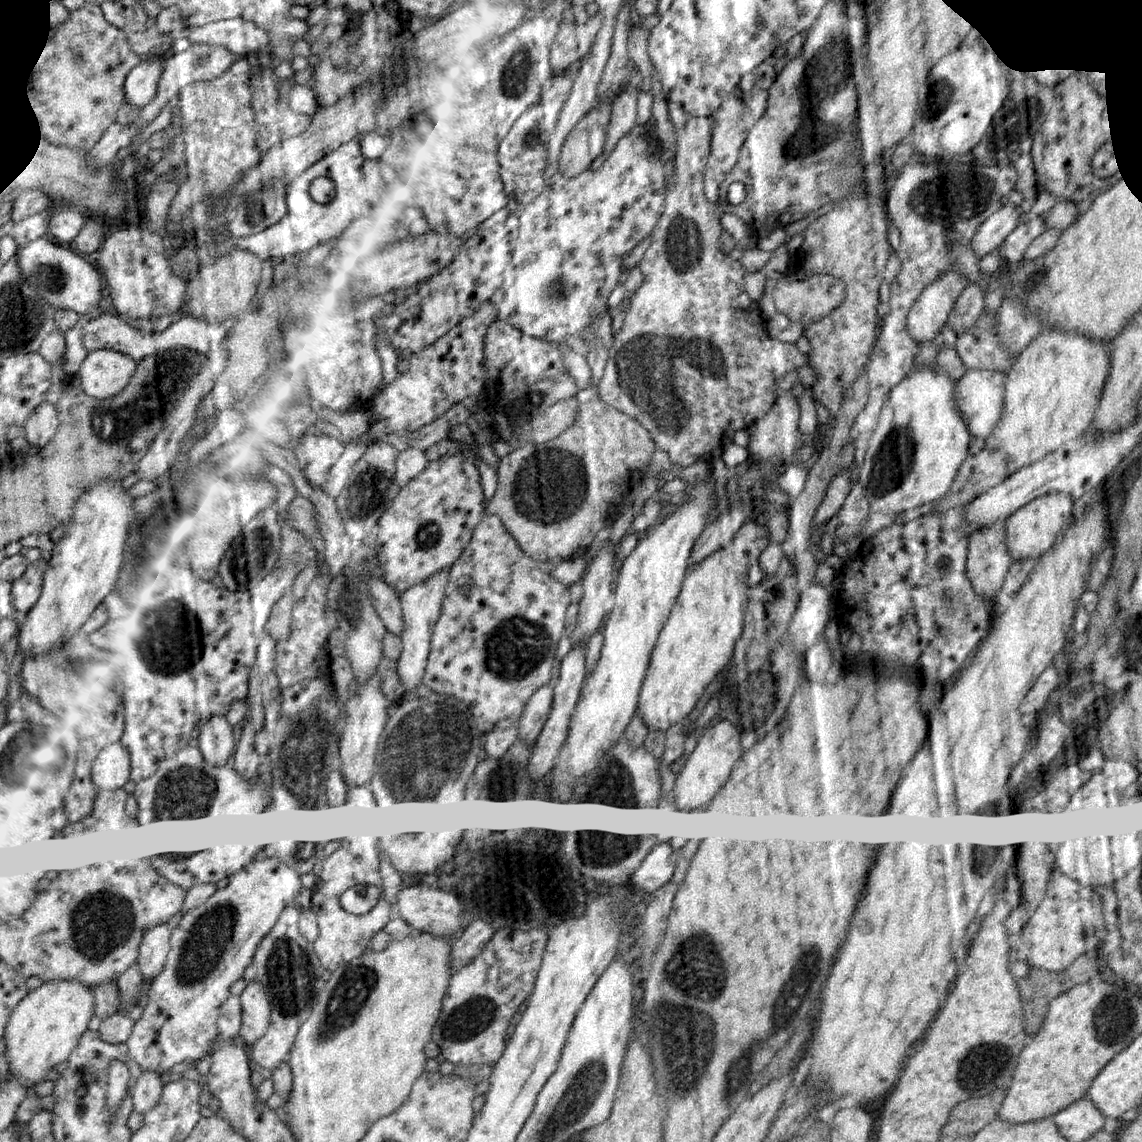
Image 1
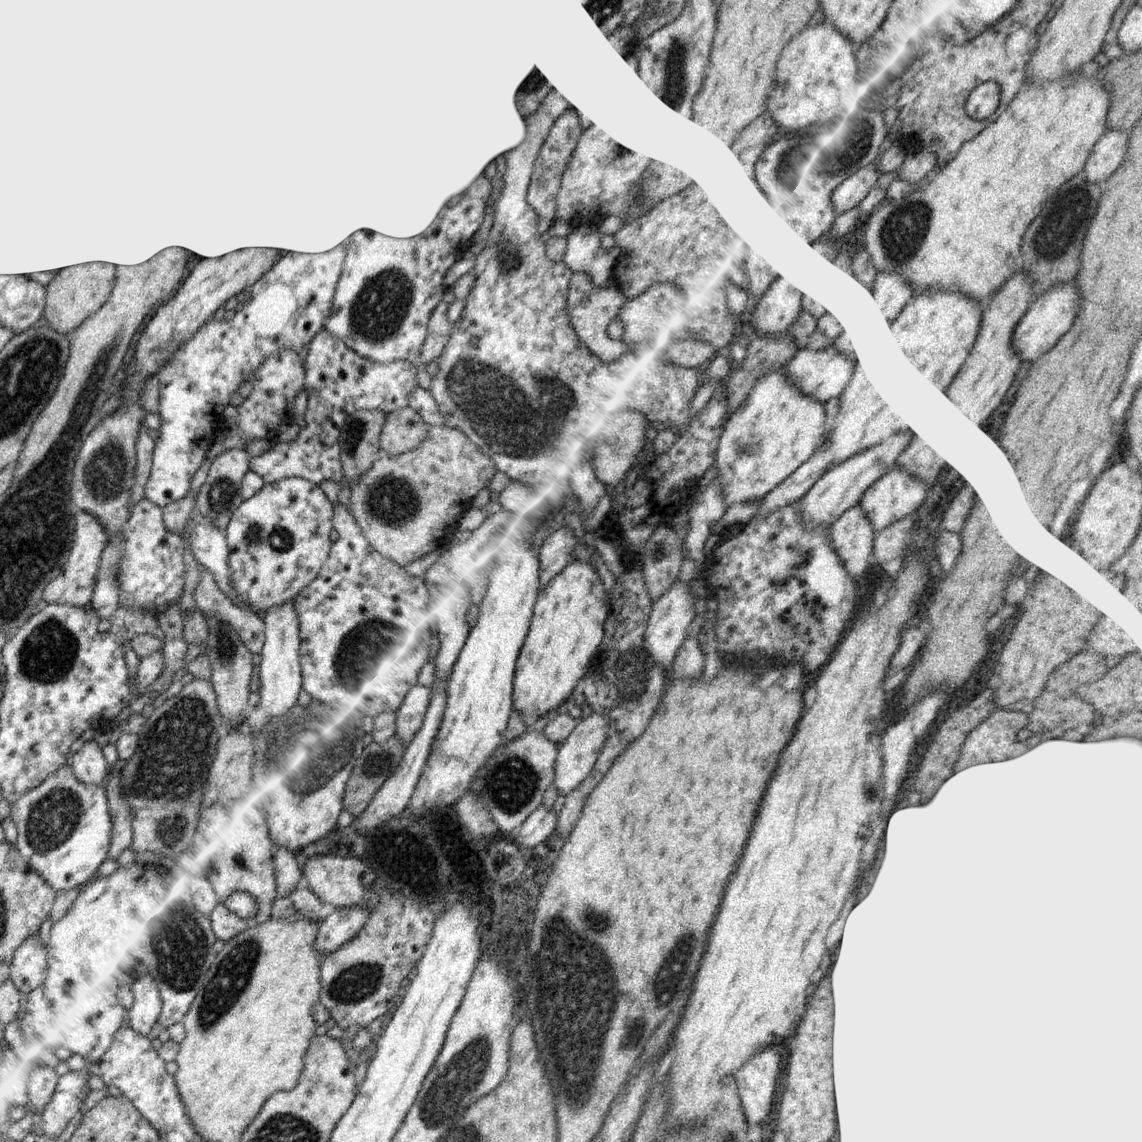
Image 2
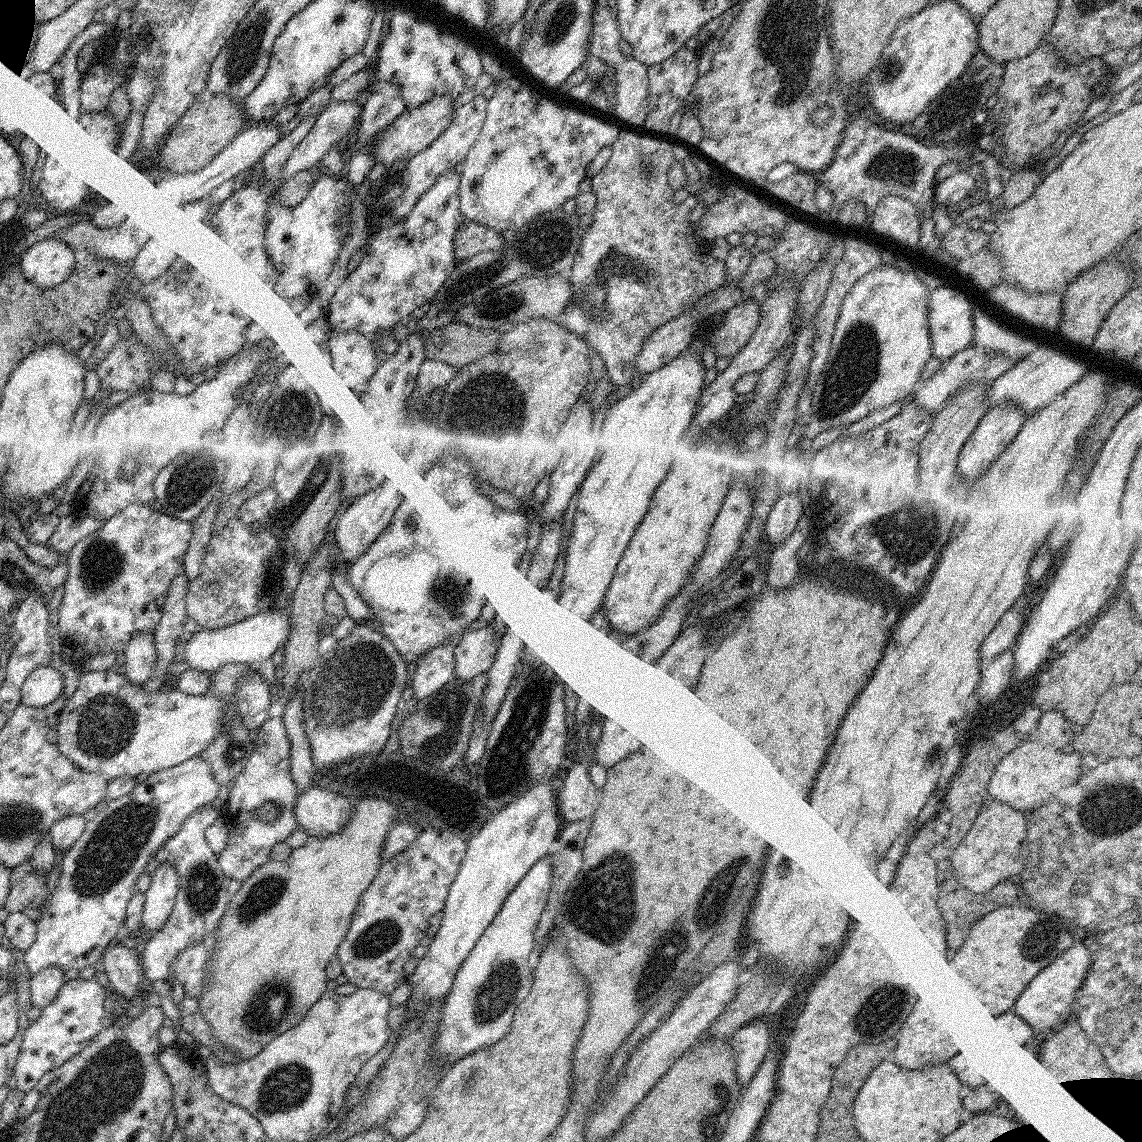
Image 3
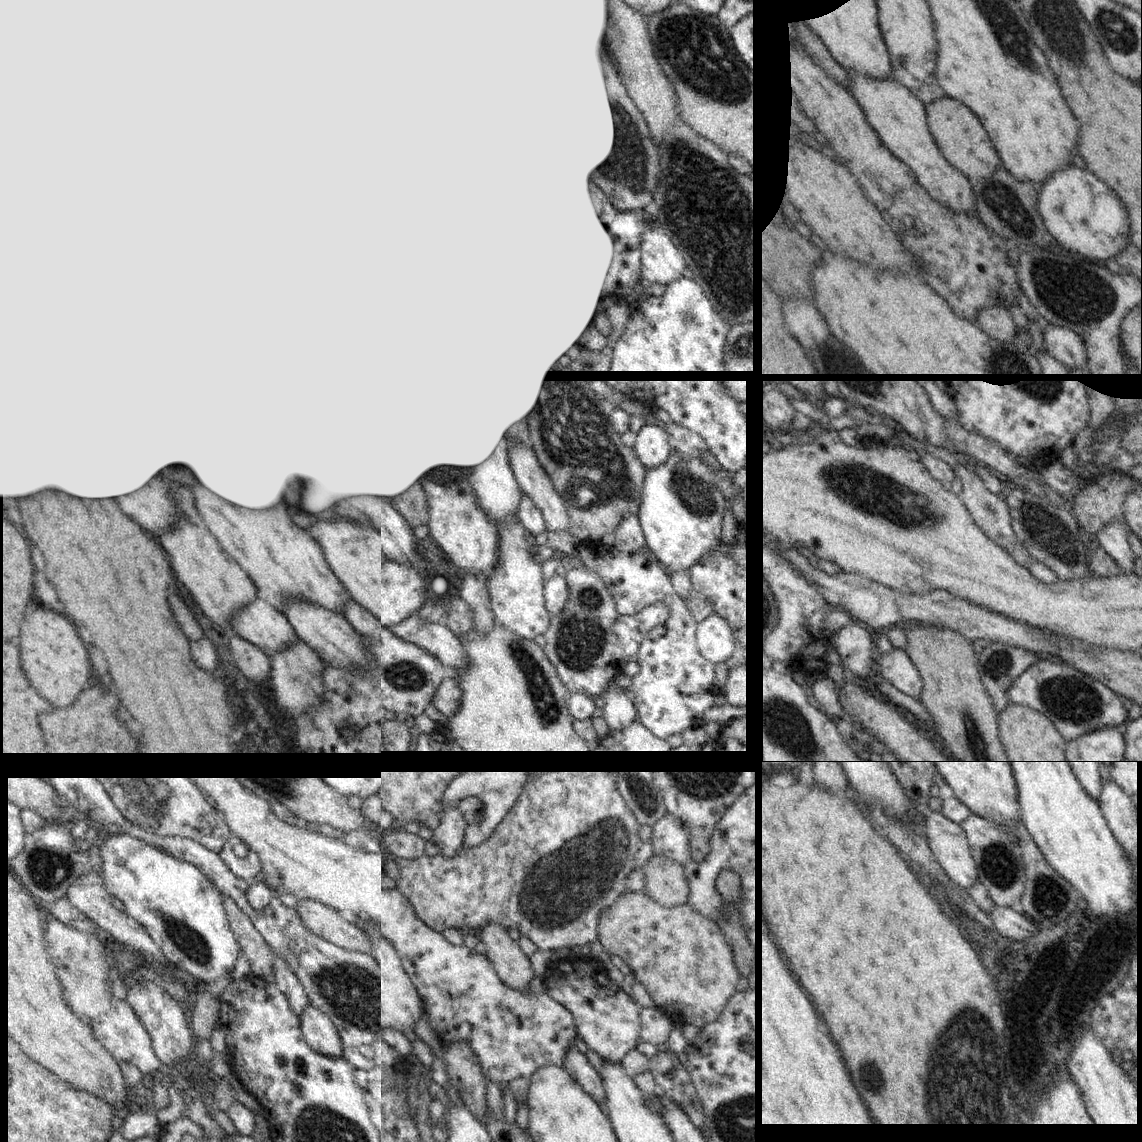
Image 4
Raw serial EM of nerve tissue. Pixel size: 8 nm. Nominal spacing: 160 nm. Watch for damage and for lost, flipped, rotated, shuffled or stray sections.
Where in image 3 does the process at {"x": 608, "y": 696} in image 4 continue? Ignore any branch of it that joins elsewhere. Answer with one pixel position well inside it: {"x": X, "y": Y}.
{"x": 159, "y": 900}

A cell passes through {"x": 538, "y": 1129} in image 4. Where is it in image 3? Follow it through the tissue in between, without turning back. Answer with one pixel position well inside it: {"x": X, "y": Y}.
{"x": 667, "y": 545}

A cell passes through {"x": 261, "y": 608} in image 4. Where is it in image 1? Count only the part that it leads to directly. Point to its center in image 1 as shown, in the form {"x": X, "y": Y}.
{"x": 1031, "y": 532}

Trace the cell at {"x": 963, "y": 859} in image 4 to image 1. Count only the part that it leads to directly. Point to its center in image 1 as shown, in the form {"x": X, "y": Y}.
{"x": 717, "y": 754}

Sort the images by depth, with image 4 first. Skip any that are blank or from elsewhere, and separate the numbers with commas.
4, 2, 1, 3

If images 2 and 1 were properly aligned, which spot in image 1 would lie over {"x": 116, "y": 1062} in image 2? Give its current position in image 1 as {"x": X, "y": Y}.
{"x": 222, "y": 1089}

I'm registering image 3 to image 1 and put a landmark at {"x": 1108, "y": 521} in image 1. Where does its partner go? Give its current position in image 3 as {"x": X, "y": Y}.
{"x": 1048, "y": 460}

